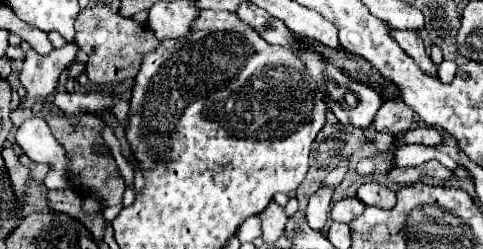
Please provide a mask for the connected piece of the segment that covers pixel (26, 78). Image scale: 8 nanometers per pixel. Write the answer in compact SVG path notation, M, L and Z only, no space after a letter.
M76 41L66 44L62 49L52 50L49 55L42 57L35 50L30 49L24 59L24 67L20 73L20 81L28 91L28 99L36 101L50 93L54 93L60 73L74 61L80 47L76 47Z

